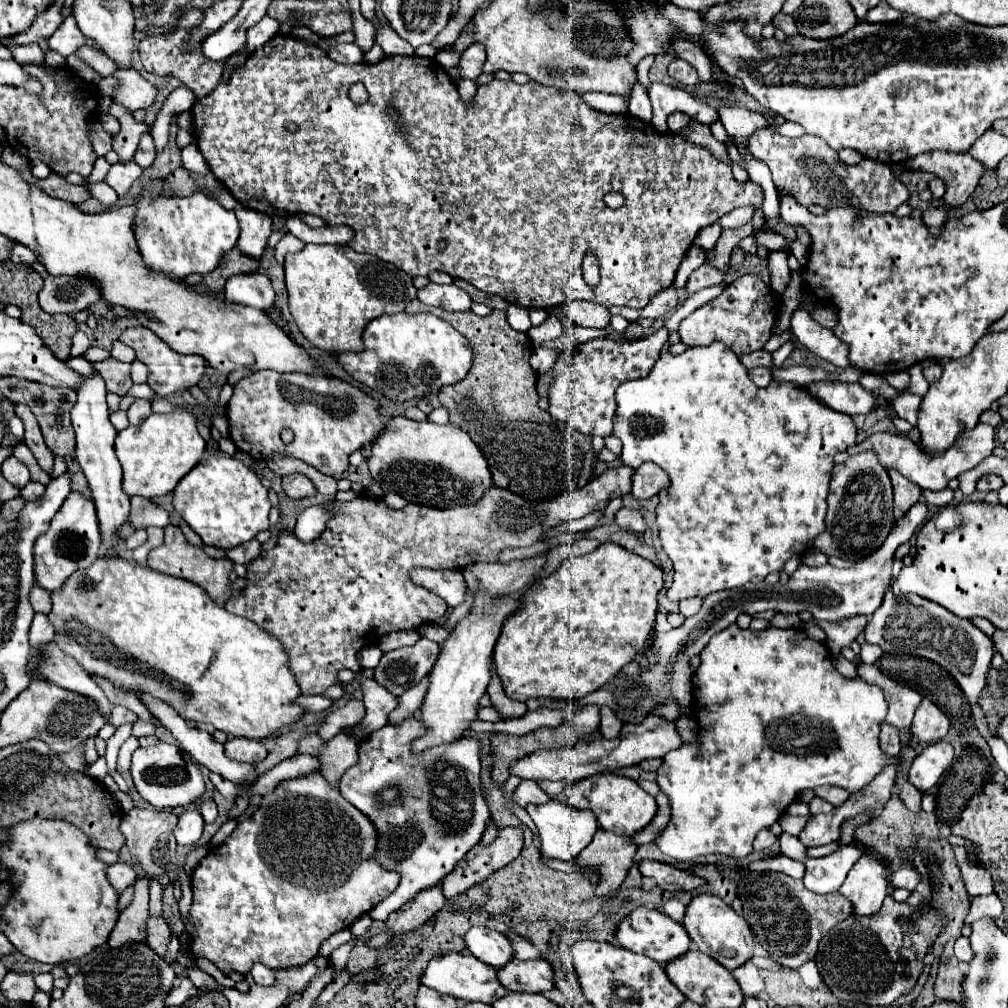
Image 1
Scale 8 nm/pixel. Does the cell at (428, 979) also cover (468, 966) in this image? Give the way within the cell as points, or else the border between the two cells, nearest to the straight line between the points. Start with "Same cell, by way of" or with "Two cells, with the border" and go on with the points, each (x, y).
Same cell, by way of (449, 965)

